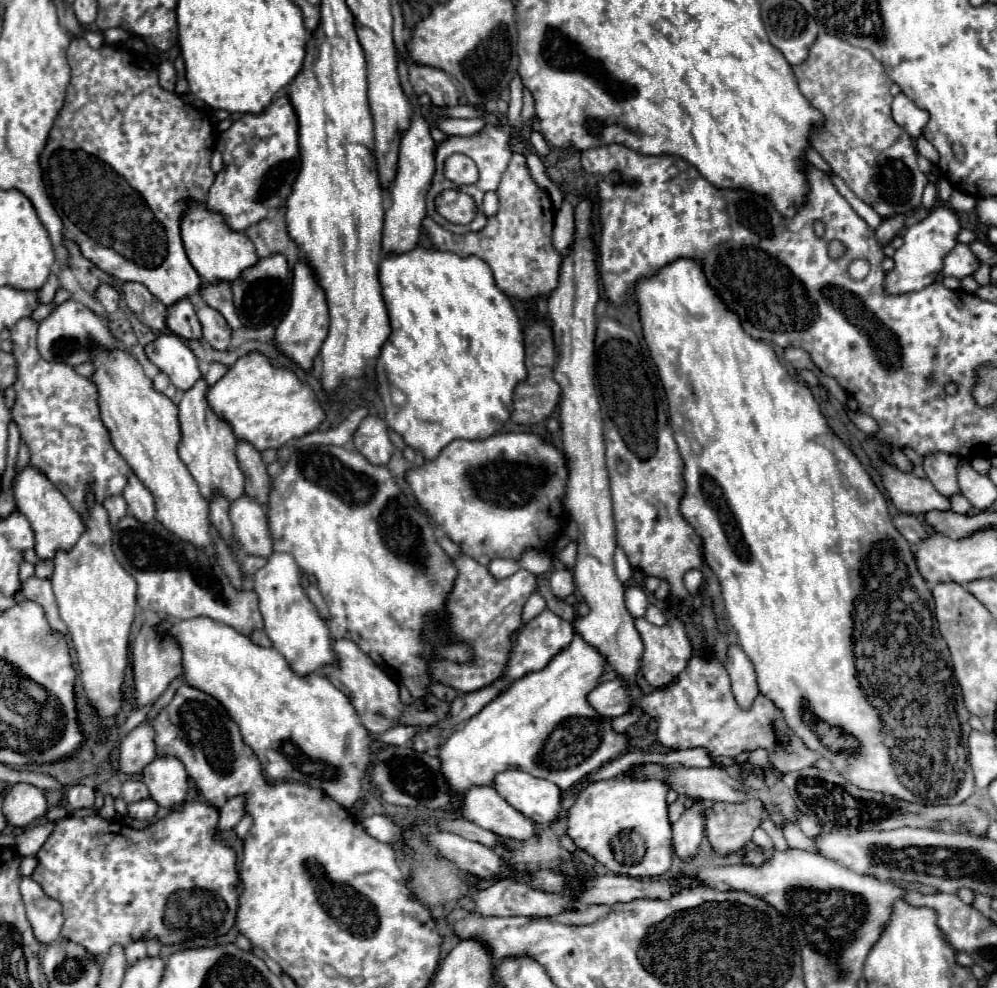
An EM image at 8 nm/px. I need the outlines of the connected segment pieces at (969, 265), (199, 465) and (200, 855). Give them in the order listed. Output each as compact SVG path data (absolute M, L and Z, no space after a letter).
M957 243L955 249L951 253L947 253L947 257L943 259L943 275L945 277L955 277L955 279L963 279L967 275L971 275L981 263L975 259L975 255L971 253L971 249L967 249L965 243Z
M201 379L189 391L185 391L179 401L179 421L183 435L179 445L179 457L187 465L195 483L199 485L199 493L205 501L211 501L217 495L235 501L243 497L243 489L245 489L245 477L243 471L239 469L237 453L235 453L237 439L231 427L209 409L205 401L205 391L207 391L207 383L205 379Z
M185 801L179 809L167 813L163 819L155 821L153 825L149 825L149 827L143 829L143 831L131 829L131 827L117 827L115 823L109 823L109 821L101 819L99 815L83 817L83 819L65 817L65 819L61 819L61 821L55 825L55 831L51 833L51 837L47 839L47 843L43 845L43 849L37 853L37 857L39 857L39 867L37 867L37 871L33 871L31 877L43 887L43 891L45 891L49 897L61 901L61 905L63 905L63 917L65 917L65 923L63 923L63 937L81 943L85 949L91 949L91 953L95 953L95 957L107 955L107 949L109 949L111 945L115 945L115 943L119 943L119 945L125 947L125 945L129 945L131 941L141 939L141 937L143 937L143 939L147 939L147 937L157 937L161 943L175 943L175 941L177 941L177 929L171 929L171 927L165 923L165 909L167 909L167 921L171 921L171 925L177 925L175 919L183 921L183 923L179 923L179 925L199 925L199 909L195 909L197 897L199 897L199 905L207 905L207 893L179 893L179 903L177 903L179 907L171 907L171 905L167 905L167 899L169 899L175 891L181 891L181 889L185 889L185 891L191 891L191 889L213 891L213 893L217 893L217 895L227 903L227 911L231 913L231 917L233 917L233 911L237 909L237 897L239 897L239 895L237 895L239 875L237 875L237 869L235 869L235 859L237 859L237 857L235 857L235 853L233 853L227 845L223 845L221 841L215 841L213 835L215 835L217 817L219 817L217 809L211 807L211 805L207 805L207 803L201 803L201 801Z

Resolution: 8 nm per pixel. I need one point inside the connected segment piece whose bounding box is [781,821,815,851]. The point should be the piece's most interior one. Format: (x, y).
(793, 836)

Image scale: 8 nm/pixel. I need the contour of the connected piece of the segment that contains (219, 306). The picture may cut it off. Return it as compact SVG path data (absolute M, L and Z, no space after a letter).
M229 283L203 285L201 291L199 291L199 295L203 297L203 301L205 301L209 307L213 307L215 311L219 311L219 313L225 317L225 321L227 321L227 325L229 325L231 331L237 331L237 329L243 327L241 321L239 321L239 315L237 315L237 311L235 311L233 293L231 293Z

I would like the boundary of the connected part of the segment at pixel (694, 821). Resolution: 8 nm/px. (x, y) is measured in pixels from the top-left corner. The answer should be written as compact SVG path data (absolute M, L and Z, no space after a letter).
M693 799L693 805L685 809L681 819L673 823L673 849L679 857L687 859L695 855L705 831L705 807L701 799Z

